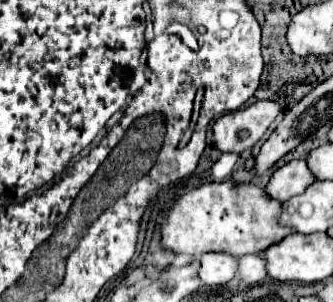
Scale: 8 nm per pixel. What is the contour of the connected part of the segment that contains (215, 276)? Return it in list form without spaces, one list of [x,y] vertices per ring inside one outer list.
[[[204,254],[200,258],[198,276],[208,286],[220,286],[234,278],[236,274],[236,258],[228,254]]]

